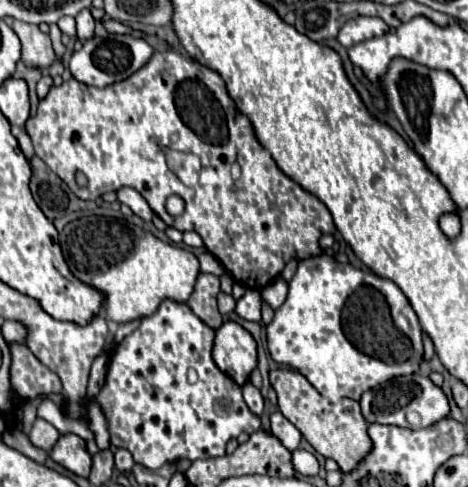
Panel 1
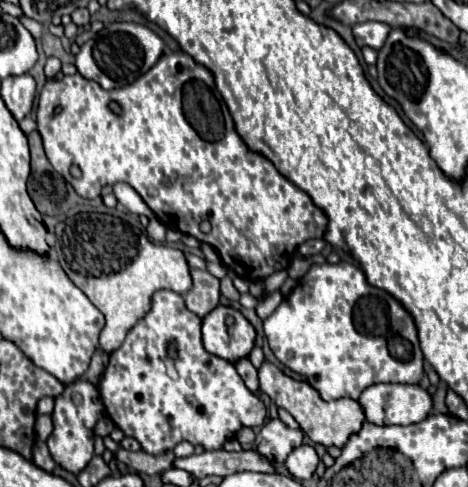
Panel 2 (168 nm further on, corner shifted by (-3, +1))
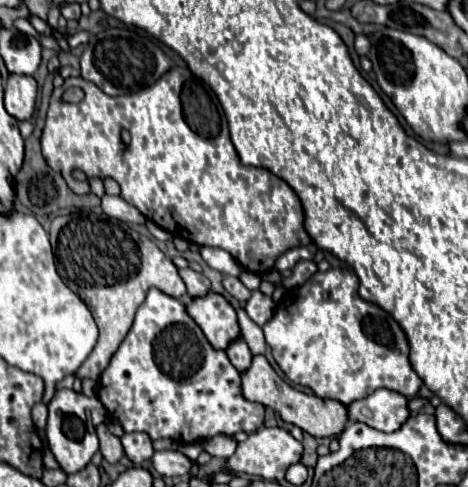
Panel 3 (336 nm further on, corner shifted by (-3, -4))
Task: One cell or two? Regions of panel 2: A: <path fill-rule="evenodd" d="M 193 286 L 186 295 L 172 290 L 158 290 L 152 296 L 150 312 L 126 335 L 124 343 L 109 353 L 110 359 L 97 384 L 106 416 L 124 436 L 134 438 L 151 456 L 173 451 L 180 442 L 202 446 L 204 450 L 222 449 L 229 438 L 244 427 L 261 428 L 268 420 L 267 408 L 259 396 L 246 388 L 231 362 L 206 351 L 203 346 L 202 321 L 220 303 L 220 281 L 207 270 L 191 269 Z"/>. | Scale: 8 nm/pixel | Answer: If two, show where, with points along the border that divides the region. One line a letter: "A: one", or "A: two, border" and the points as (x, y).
A: two, border (183, 295), (182, 299), (185, 306), (202, 319)

